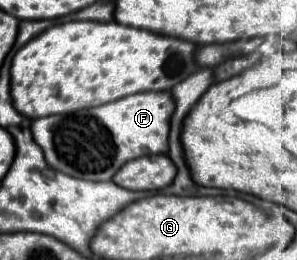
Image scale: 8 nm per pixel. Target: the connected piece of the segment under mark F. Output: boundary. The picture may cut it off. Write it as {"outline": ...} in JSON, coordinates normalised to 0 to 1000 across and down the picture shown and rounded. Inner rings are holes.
{"outline":[[[475,354],[279,431],[125,454],[104,477],[104,508],[118,546],[138,562],[165,638],[253,685],[333,700],[374,692],[380,669],[434,615],[508,592],[562,592],[569,462],[582,446],[582,423],[589,392],[569,354]],[[266,569],[279,569],[279,600],[266,592]],[[266,600],[273,638],[259,623]]]}

